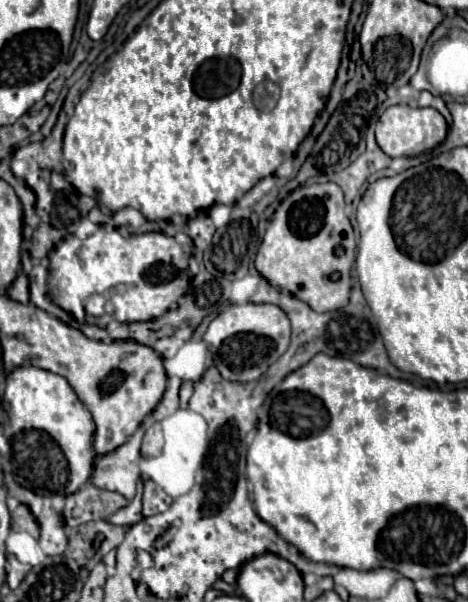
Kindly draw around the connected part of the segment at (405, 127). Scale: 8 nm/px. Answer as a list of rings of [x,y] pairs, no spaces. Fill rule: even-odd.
[[[390,106],[376,124],[376,142],[392,158],[396,156],[418,156],[426,150],[436,148],[448,132],[444,116],[434,108],[410,108],[410,106]]]

